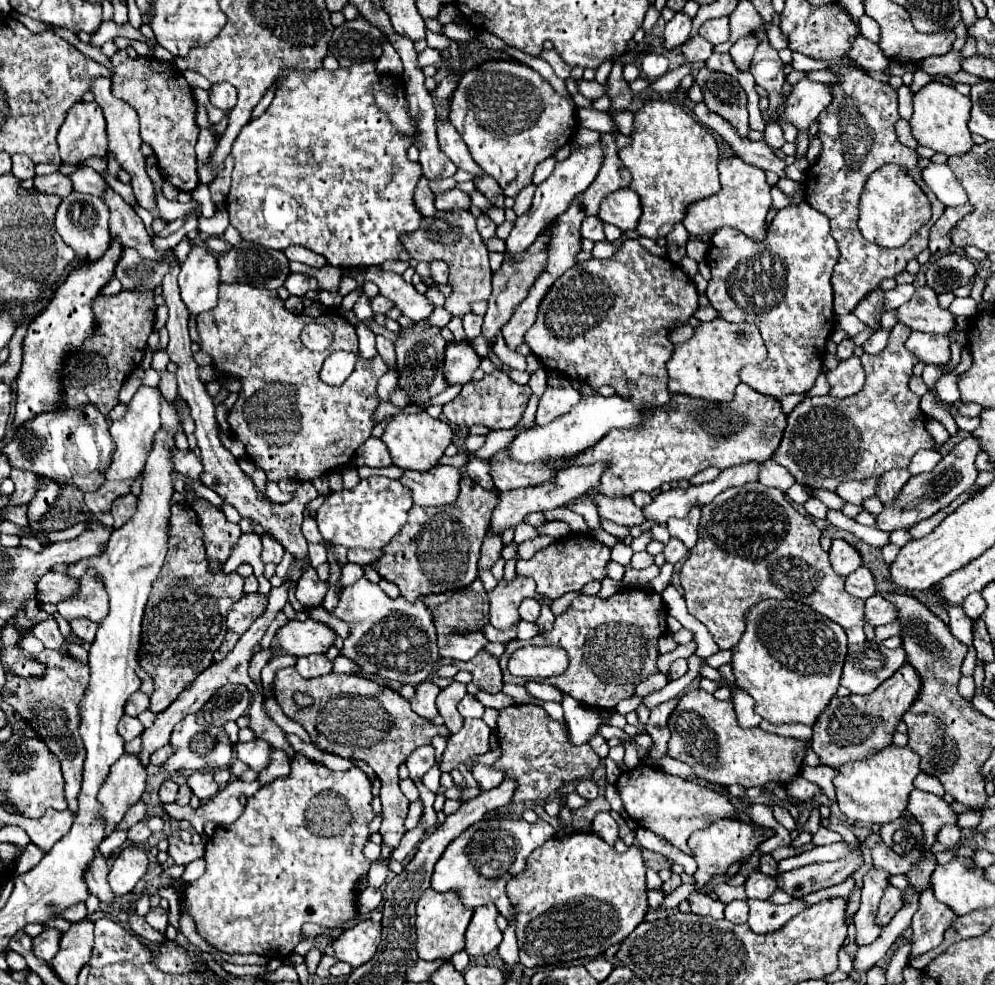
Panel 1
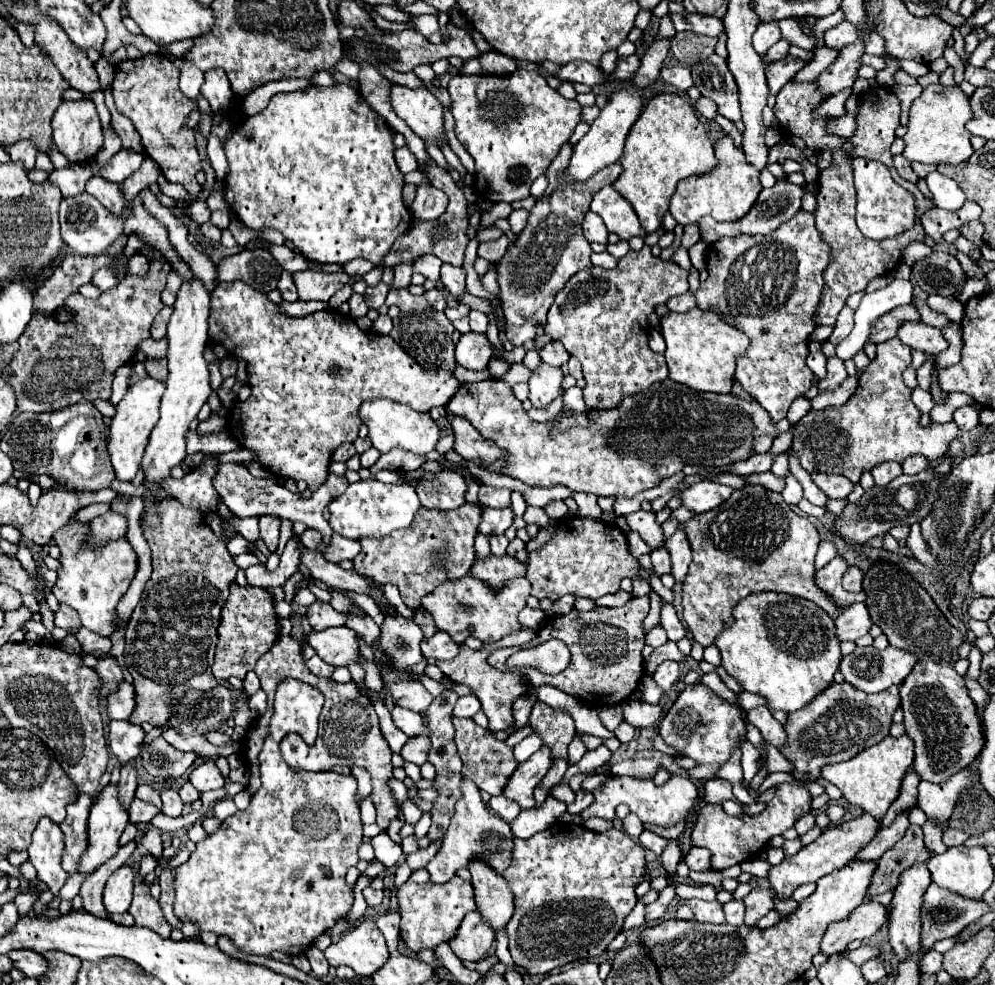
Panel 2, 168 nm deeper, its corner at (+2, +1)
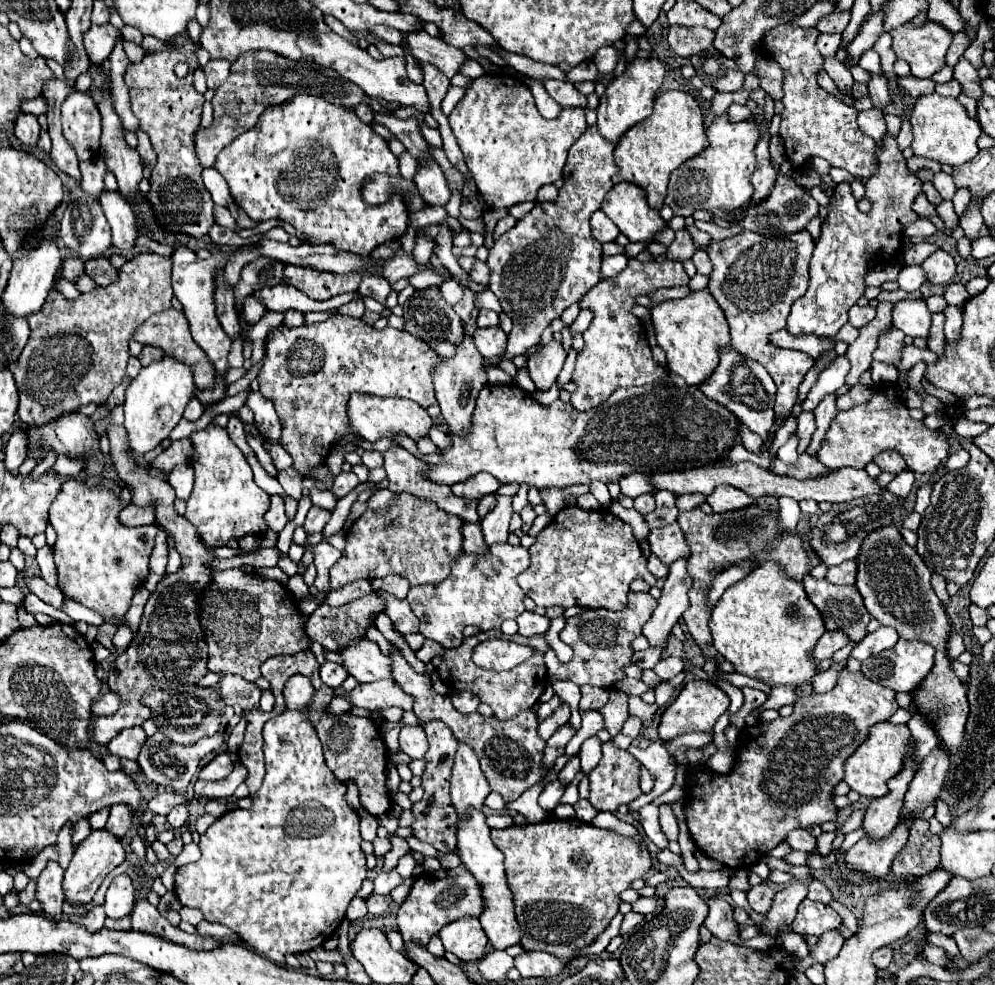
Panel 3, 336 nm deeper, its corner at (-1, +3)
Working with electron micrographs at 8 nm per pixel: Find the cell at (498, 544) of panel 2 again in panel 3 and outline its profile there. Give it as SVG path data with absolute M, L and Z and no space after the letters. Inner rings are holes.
M493 493L495 497L495 509L481 519L481 529L483 529L483 537L487 545L495 545L495 543L505 543L509 537L509 519L511 519L511 499L507 495L499 495Z

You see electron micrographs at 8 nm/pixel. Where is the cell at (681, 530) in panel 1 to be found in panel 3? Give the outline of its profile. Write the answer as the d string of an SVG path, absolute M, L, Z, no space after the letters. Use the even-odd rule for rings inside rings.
M677 559L669 567L669 575L663 585L663 593L659 597L659 605L653 611L651 619L643 625L643 635L649 639L651 645L665 645L667 637L689 607L687 591L691 589L691 577L687 573L687 559Z

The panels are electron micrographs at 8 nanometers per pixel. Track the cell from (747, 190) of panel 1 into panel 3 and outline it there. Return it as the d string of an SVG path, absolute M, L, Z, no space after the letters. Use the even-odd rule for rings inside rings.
M725 115L717 117L707 129L709 147L671 173L665 205L681 217L691 217L699 209L739 209L747 205L751 201L751 175L755 171L753 147L757 137L759 131L751 119L731 123Z

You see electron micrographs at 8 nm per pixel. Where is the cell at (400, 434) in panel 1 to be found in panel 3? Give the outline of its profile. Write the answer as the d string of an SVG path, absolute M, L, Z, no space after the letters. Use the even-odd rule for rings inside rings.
M353 393L349 403L347 403L347 413L351 419L351 425L355 427L355 431L365 439L365 441L379 441L383 437L395 437L395 435L407 435L409 439L413 439L415 443L419 443L421 439L429 439L429 429L433 427L431 417L427 415L427 411L411 401L411 399L383 399L383 397L375 397L375 395L367 395L367 393Z

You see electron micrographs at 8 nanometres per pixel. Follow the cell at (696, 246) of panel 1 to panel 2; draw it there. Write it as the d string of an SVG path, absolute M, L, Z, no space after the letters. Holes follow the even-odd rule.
M702 241L696 243L694 247L690 247L690 261L698 271L706 269L706 245Z

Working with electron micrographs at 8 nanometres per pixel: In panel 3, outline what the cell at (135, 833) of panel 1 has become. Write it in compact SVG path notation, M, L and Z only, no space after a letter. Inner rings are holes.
M103 905L89 907L87 917L85 917L85 919L81 919L81 923L83 923L89 931L99 931L99 929L103 927L103 921L105 921L105 911L103 911Z

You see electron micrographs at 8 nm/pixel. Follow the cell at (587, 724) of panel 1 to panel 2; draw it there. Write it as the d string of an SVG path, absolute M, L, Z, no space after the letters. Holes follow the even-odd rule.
M572 741L570 749L568 749L568 765L574 765L582 759L582 755L586 753L586 747L582 741Z

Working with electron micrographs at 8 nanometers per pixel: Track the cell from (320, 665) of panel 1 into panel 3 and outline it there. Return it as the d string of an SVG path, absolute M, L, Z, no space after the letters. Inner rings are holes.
M325 661L325 663L321 665L319 675L321 675L323 683L327 683L329 687L335 687L335 689L347 679L347 671L345 671L341 665L331 663L331 661Z

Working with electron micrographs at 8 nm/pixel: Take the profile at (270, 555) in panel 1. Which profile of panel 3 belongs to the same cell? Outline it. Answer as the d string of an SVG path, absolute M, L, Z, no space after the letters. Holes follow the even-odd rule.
M271 495L271 507L265 515L265 521L267 521L267 527L275 533L279 533L285 523L287 523L287 515L285 515L285 505L283 505L283 497L279 495Z

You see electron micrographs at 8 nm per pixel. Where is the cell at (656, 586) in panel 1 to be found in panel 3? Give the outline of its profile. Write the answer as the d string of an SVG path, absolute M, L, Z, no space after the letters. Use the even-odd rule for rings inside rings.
M649 647L644 651L639 651L633 654L633 664L637 665L641 670L653 669L661 659L661 653L664 648Z

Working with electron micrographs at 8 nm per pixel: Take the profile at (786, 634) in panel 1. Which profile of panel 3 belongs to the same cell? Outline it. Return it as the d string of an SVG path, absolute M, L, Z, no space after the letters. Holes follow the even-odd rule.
M765 563L751 571L745 579L739 583L731 585L719 603L715 605L711 619L709 619L709 629L713 635L713 647L729 661L733 663L735 671L753 679L763 681L769 687L775 685L787 685L795 687L795 693L799 697L813 693L813 683L811 679L819 671L819 661L813 659L811 649L815 649L815 643L819 637L827 631L823 627L823 617L819 615L817 607L807 599L807 593L803 591L801 583L795 583L787 575L783 575L781 567L775 563Z

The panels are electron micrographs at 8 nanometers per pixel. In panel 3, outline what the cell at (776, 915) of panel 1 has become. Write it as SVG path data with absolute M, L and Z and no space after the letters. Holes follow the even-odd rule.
M767 881L747 891L747 901L755 913L767 913L773 905L773 897L775 897L775 889Z

